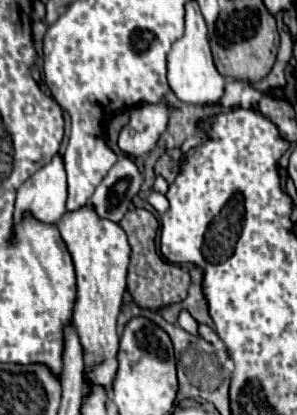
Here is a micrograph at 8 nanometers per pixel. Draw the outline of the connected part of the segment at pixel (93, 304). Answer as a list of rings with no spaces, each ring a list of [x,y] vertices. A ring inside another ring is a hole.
[[[89,206],[65,212],[57,222],[57,228],[73,256],[77,272],[77,302],[73,310],[73,326],[83,344],[83,358],[87,378],[93,384],[111,386],[117,372],[117,348],[119,336],[115,330],[121,298],[127,288],[127,266],[129,266],[129,244],[125,230],[93,212]]]

